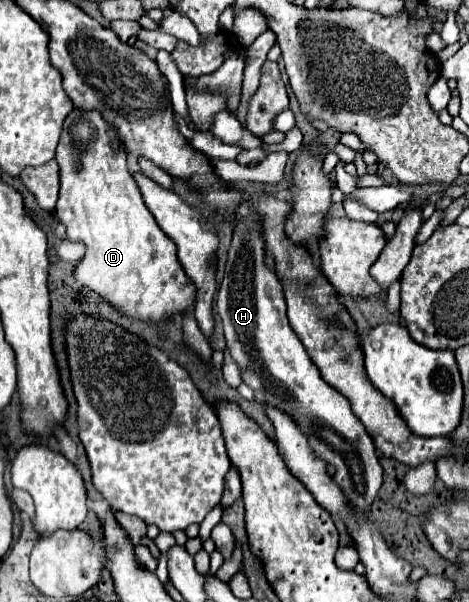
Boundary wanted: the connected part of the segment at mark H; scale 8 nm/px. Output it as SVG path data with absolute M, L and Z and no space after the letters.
M247 217L233 229L225 277L217 295L217 311L223 321L229 353L239 365L243 383L255 391L257 399L297 421L313 453L335 467L333 481L341 487L351 507L355 507L355 513L367 517L383 483L375 445L363 423L353 415L349 401L321 379L317 365L287 321L283 287L275 271L265 267L263 259L265 251L259 229L253 225L253 217Z

